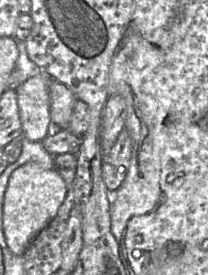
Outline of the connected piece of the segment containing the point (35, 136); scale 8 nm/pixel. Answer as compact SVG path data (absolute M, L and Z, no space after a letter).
M39 69L16 89L22 134L30 141L42 141L53 130L49 95L51 79Z

